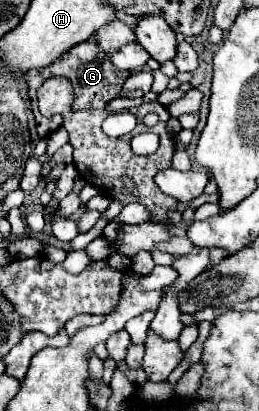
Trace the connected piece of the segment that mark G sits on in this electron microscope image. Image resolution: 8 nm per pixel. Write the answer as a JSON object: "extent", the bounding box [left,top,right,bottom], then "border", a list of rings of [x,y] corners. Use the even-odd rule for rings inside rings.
{"extent":[26,41,144,111],"border":[[[86,41],[82,45],[76,45],[74,49],[70,49],[68,53],[64,53],[62,57],[58,57],[52,65],[44,67],[44,69],[30,69],[26,71],[26,83],[28,83],[28,95],[30,99],[34,97],[36,89],[42,85],[44,79],[52,77],[52,75],[62,75],[68,77],[68,81],[72,83],[74,89],[74,103],[72,103],[72,111],[78,109],[104,109],[112,99],[116,97],[142,97],[144,93],[140,89],[132,91],[132,93],[122,93],[124,81],[130,77],[128,71],[118,71],[102,53],[102,49],[96,45],[96,41]]]}

